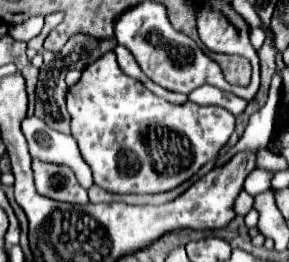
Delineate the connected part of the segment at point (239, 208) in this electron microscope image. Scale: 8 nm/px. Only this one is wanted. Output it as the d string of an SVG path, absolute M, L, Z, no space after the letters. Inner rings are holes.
M241 189L241 193L237 195L237 199L235 199L235 203L233 203L235 215L243 217L243 215L247 215L251 209L253 209L253 197L251 197L245 189Z

